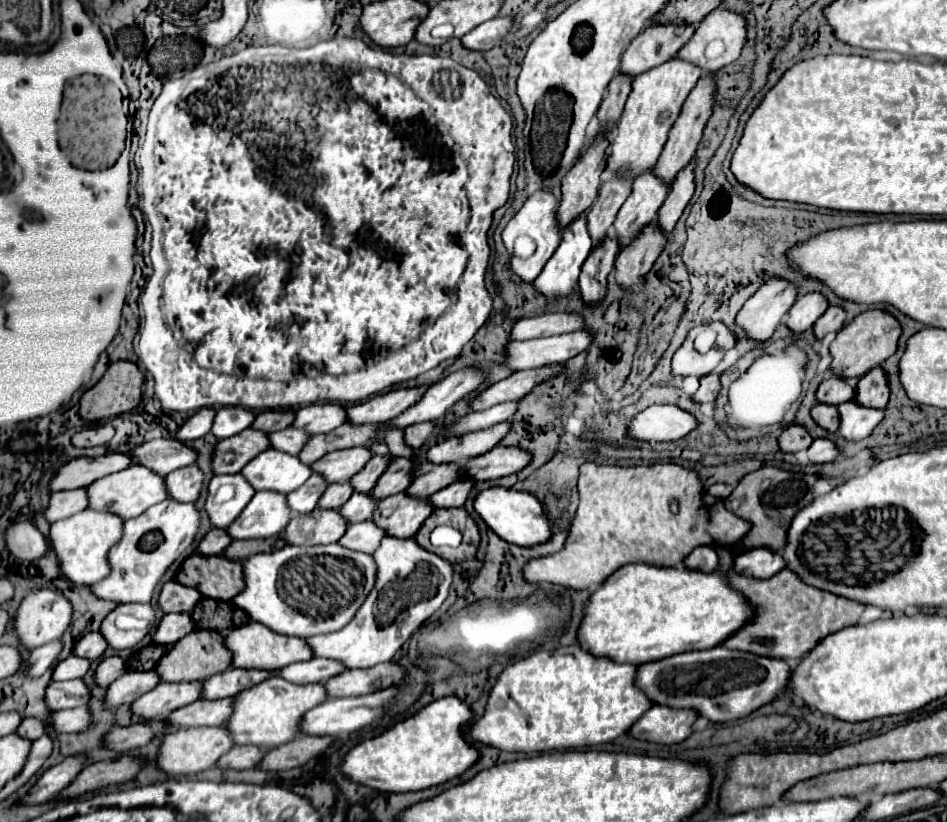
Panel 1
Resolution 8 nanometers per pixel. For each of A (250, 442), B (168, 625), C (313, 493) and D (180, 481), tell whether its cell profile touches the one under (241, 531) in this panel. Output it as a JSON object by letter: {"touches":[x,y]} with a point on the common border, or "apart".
{"A":"apart","B":"apart","C":{"touches":[288,506]},"D":"apart"}

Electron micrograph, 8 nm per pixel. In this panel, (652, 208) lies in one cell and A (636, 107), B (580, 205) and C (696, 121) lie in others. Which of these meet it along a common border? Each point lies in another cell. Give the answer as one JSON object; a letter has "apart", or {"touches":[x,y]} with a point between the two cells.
{"A":{"touches":[642,174]},"B":"apart","C":{"touches":[659,178]}}

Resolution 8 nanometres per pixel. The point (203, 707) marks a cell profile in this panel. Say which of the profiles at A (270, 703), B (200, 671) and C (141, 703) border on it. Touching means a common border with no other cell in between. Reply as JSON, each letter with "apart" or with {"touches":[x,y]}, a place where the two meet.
{"A":{"touches":[230,712]},"B":"apart","C":{"touches":[181,706]}}

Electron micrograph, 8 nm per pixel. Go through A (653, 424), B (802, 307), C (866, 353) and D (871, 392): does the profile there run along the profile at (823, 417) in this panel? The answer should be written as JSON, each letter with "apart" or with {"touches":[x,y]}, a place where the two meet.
{"A":"apart","B":"apart","C":"apart","D":"apart"}

